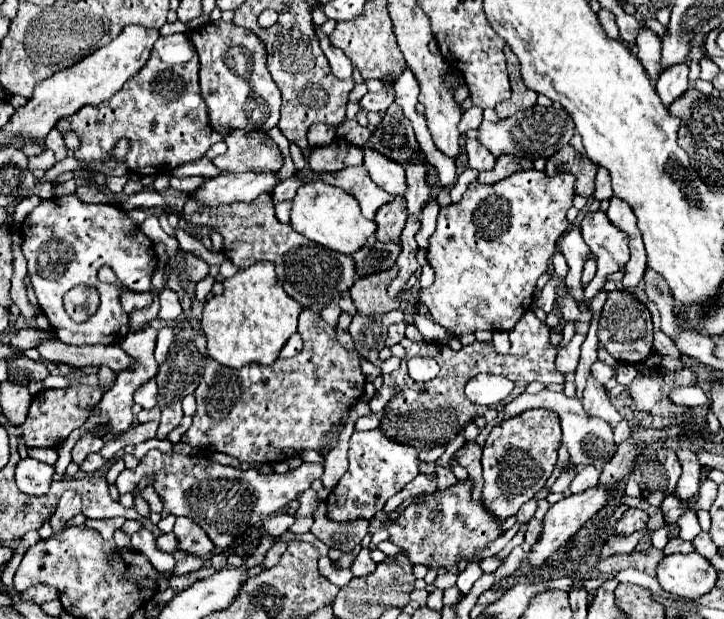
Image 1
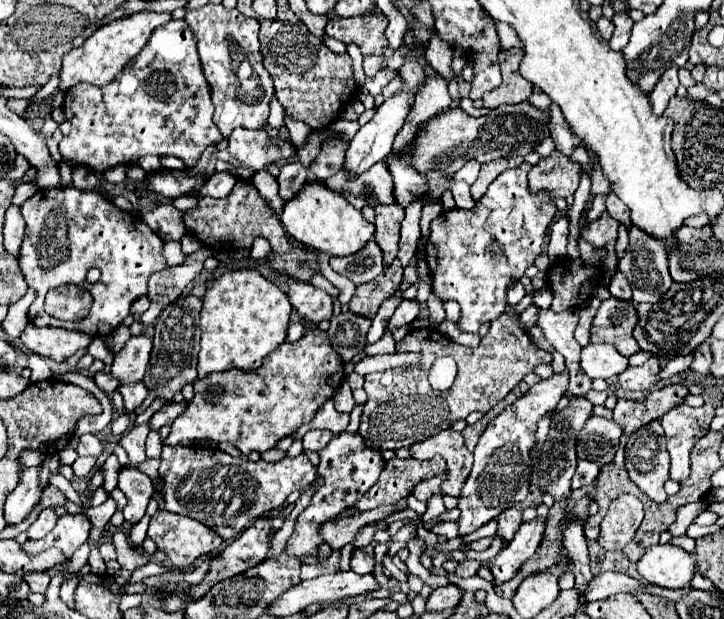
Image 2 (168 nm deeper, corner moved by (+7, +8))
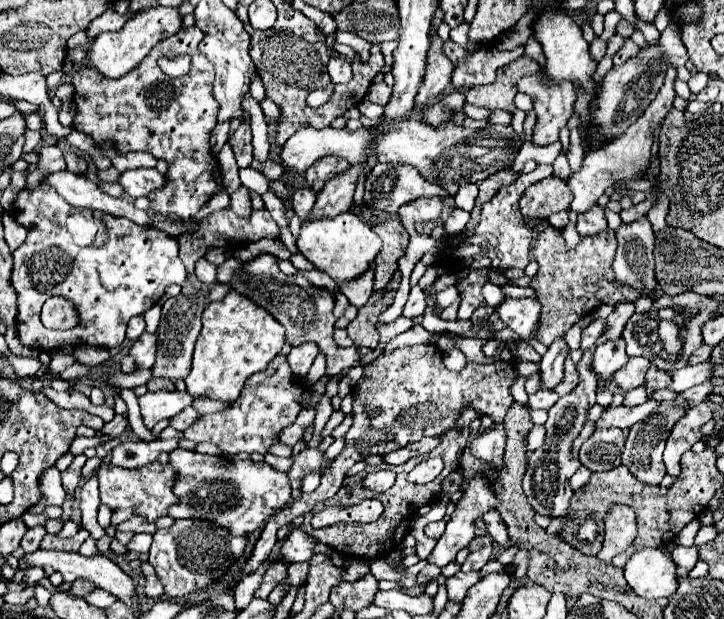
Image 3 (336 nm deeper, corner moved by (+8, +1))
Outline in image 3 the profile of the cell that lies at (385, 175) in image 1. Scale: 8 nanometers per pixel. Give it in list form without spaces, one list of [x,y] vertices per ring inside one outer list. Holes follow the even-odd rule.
[[[418,198],[412,204],[404,204],[400,208],[400,218],[404,226],[414,226],[416,222],[438,220],[442,214],[442,200],[440,198]]]

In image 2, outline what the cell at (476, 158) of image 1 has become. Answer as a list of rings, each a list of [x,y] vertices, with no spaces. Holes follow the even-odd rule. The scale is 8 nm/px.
[[[475,159],[473,161],[467,161],[457,173],[455,173],[455,179],[457,181],[467,181],[469,185],[477,179],[477,175],[479,175],[479,167],[481,167],[481,163],[477,163]]]

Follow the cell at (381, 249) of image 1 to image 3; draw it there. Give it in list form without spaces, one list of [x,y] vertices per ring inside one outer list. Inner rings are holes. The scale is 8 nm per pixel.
[[[368,270],[364,276],[356,278],[350,284],[342,284],[340,288],[352,306],[362,308],[368,302],[368,298],[372,296],[372,282],[374,282],[374,274],[372,274],[372,270]]]

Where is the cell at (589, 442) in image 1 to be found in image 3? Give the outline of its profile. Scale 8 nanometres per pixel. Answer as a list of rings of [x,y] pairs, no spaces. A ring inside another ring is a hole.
[[[620,428],[596,430],[580,448],[580,464],[592,472],[612,470],[622,464],[620,456],[624,452],[624,434]]]

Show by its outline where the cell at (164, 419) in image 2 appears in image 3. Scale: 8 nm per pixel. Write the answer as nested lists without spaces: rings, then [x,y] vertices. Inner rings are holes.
[[[188,406],[184,412],[180,412],[178,416],[174,416],[174,418],[170,420],[170,426],[176,428],[176,430],[180,430],[180,432],[184,432],[184,430],[190,428],[192,422],[198,420],[198,418],[200,418],[200,414],[198,414],[192,406]]]

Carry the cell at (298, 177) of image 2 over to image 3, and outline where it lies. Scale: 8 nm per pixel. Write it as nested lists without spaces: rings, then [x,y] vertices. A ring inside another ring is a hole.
[[[296,188],[292,194],[292,208],[300,218],[306,218],[314,206],[314,192],[310,188]]]

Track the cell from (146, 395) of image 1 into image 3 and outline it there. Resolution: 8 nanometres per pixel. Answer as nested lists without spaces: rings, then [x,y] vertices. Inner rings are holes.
[[[116,414],[116,416],[114,416],[114,420],[110,420],[110,422],[106,422],[106,424],[104,424],[102,434],[104,434],[104,436],[110,436],[110,438],[118,438],[118,436],[126,430],[126,426],[128,426],[126,416]]]

